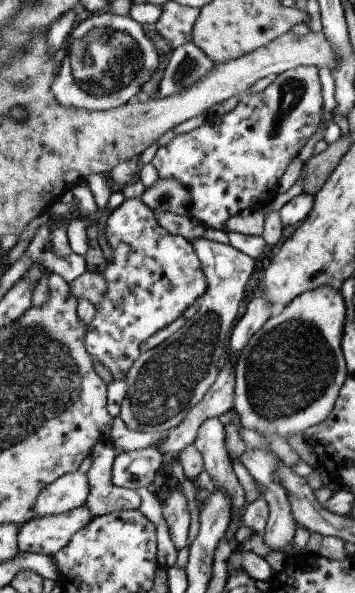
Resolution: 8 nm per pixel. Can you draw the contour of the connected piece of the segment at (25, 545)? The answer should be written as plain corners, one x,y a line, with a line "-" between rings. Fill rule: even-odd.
88,506
73,509
63,514
51,516
36,516
28,523
20,527
19,531
19,551
32,553
45,553
55,556
63,547
71,542
77,531
86,527
93,520
93,515

